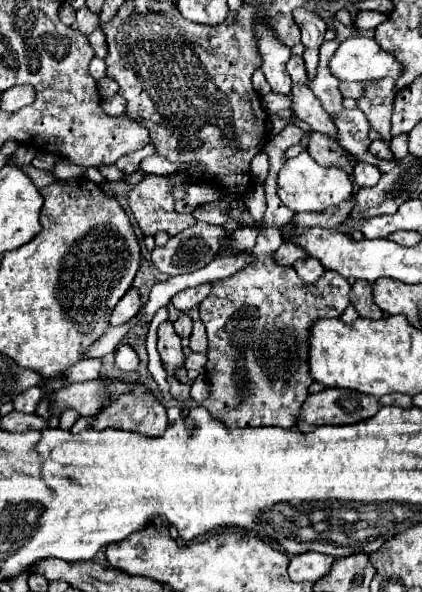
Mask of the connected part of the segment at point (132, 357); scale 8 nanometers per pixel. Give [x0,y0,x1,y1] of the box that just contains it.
[116,344,138,370]

